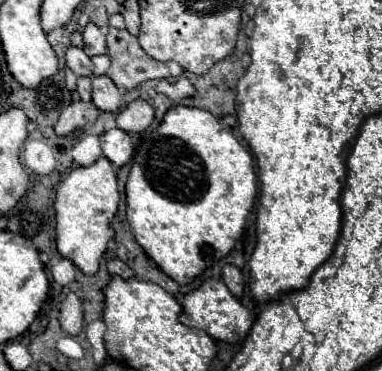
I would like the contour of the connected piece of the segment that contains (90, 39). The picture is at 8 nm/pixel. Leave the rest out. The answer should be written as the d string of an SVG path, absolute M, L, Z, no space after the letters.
M89 23L89 25L83 29L83 51L85 51L85 55L89 55L89 57L107 53L105 33L103 33L97 25L93 25L93 23Z

